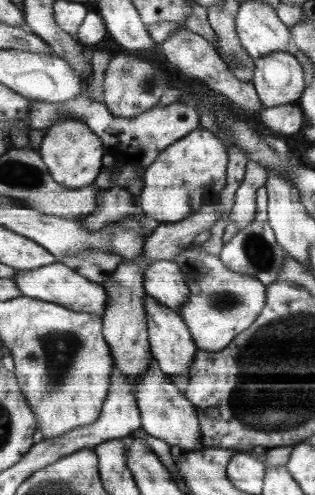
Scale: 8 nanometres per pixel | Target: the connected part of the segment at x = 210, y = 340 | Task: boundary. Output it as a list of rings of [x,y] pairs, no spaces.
[[[192,244],[171,260],[184,268],[185,281],[189,285],[189,300],[182,308],[181,316],[189,327],[199,350],[224,351],[232,340],[256,322],[268,301],[268,286],[257,277],[232,272],[220,256],[205,253],[200,245]]]

